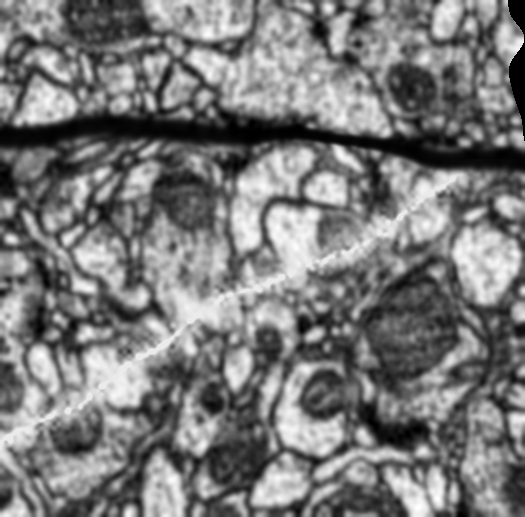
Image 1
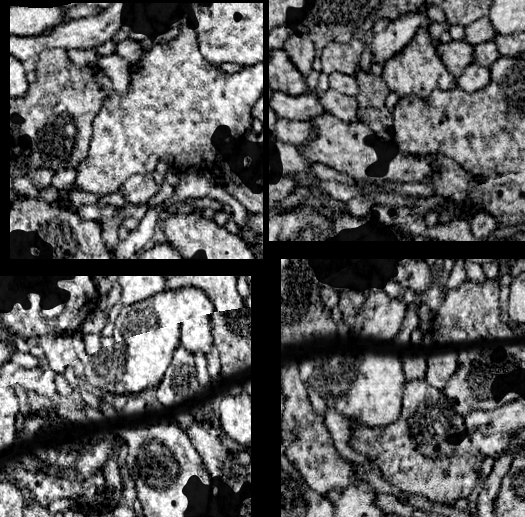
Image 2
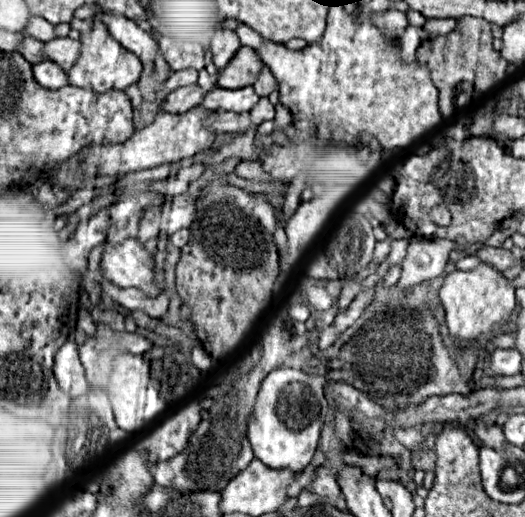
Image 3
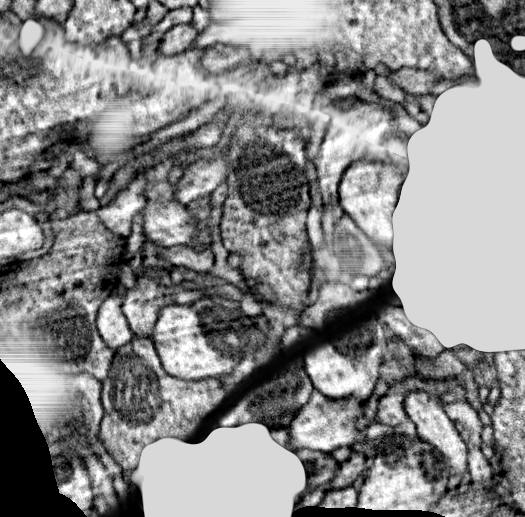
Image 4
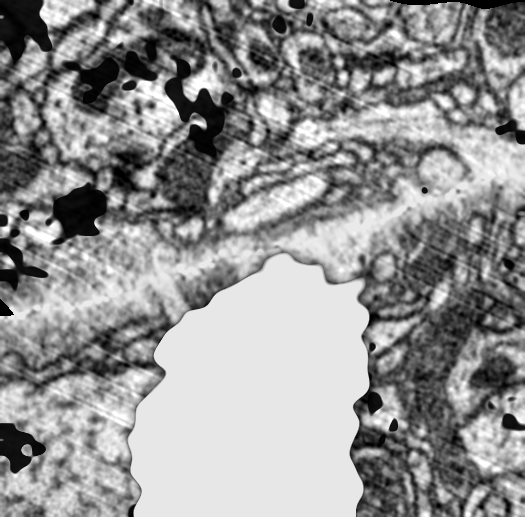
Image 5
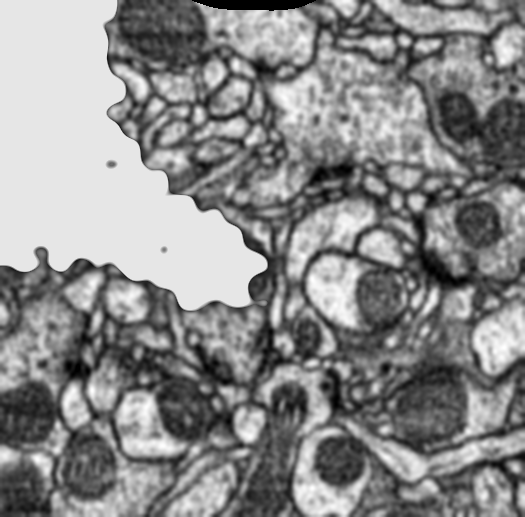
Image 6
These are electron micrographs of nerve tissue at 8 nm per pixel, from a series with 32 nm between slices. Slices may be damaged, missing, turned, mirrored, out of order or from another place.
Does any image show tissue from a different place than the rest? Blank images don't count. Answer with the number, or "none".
5

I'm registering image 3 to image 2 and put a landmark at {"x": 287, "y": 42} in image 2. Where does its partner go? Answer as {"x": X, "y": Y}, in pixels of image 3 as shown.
{"x": 236, "y": 39}

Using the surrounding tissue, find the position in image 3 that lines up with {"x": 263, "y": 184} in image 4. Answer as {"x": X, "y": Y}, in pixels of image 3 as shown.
{"x": 226, "y": 239}

